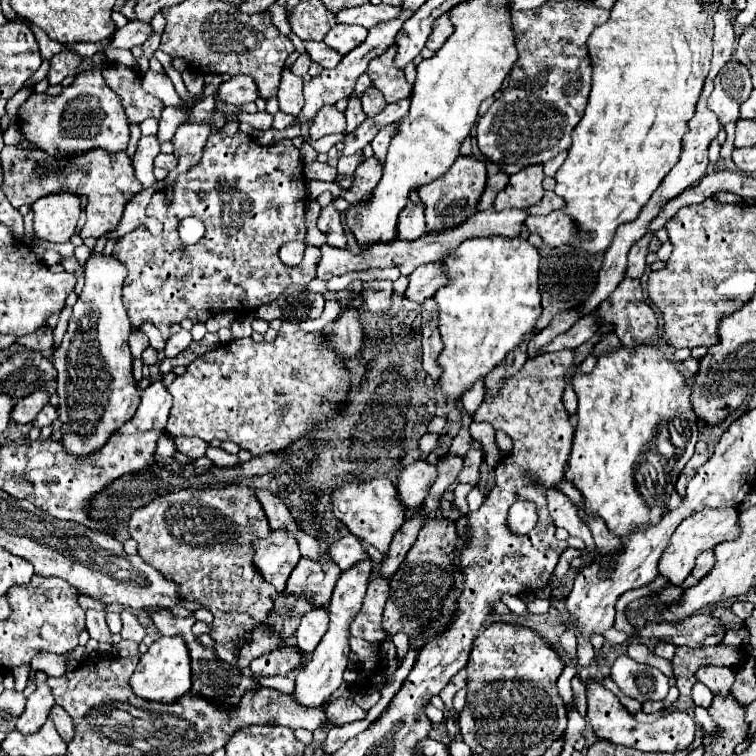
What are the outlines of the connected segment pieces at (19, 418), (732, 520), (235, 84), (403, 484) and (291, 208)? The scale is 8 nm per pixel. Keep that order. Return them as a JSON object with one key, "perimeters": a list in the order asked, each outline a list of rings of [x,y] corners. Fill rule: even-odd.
{"perimeters":[[[[39,390],[39,392],[33,392],[31,396],[25,396],[23,400],[19,400],[11,412],[11,418],[15,424],[29,424],[37,412],[43,408],[43,404],[49,402],[49,394]]],[[[703,508],[701,512],[691,514],[689,518],[685,518],[679,528],[673,532],[669,546],[665,548],[663,556],[659,558],[659,574],[671,584],[671,586],[681,586],[683,580],[691,574],[691,570],[695,568],[695,560],[697,556],[707,550],[707,548],[715,548],[717,544],[725,542],[725,540],[735,540],[739,536],[739,528],[737,528],[737,508],[723,508],[723,510],[713,510],[713,508]]],[[[235,76],[227,82],[221,84],[221,92],[219,98],[225,104],[247,104],[247,102],[255,102],[257,100],[257,84],[251,76]]],[[[425,460],[413,462],[399,472],[397,494],[405,508],[419,508],[437,478],[437,468]]],[[[213,128],[203,148],[201,162],[189,168],[185,174],[177,176],[171,188],[165,190],[165,196],[157,192],[147,206],[147,216],[157,218],[163,224],[163,232],[159,236],[151,236],[147,226],[139,226],[133,232],[125,234],[113,250],[113,256],[123,260],[123,264],[129,268],[127,284],[123,286],[123,304],[129,312],[133,328],[151,322],[161,330],[161,336],[167,342],[171,338],[169,328],[185,318],[195,324],[207,322],[211,316],[221,312],[257,310],[259,306],[277,300],[277,296],[287,286],[309,284],[315,278],[315,268],[321,258],[321,250],[317,246],[307,246],[305,260],[295,268],[289,268],[279,260],[279,248],[285,242],[305,240],[307,200],[309,198],[303,178],[301,152],[293,146],[291,140],[261,146],[243,132],[225,136]],[[187,216],[203,218],[205,224],[205,236],[191,246],[183,244],[177,234],[179,222]]]]}

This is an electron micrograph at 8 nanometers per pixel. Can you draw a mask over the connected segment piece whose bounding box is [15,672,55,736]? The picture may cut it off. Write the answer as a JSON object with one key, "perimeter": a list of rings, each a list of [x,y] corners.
{"perimeter":[[[35,672],[35,684],[37,684],[37,690],[27,698],[27,710],[23,712],[23,716],[19,716],[15,724],[15,728],[25,736],[39,732],[49,716],[49,710],[55,706],[51,690],[47,688],[45,672]]]}

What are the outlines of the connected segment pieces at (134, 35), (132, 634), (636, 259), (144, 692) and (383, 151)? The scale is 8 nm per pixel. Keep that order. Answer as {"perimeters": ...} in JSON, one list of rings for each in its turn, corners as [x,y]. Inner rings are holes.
{"perimeters":[[[[127,22],[127,26],[119,28],[111,36],[111,48],[133,48],[135,44],[143,44],[153,34],[151,24],[147,22]]],[[[129,610],[121,612],[121,620],[123,620],[123,630],[121,630],[121,636],[125,640],[135,640],[135,642],[141,642],[145,638],[145,628],[139,624],[139,620],[135,618],[135,614],[131,614]]],[[[643,236],[629,252],[629,262],[627,262],[627,270],[625,270],[625,278],[641,278],[645,272],[645,256],[647,256],[647,244],[649,244],[651,236]]],[[[161,636],[157,638],[149,650],[141,656],[131,680],[129,680],[131,690],[135,696],[151,702],[163,702],[163,704],[175,704],[179,702],[189,690],[191,690],[191,660],[187,658],[187,646],[179,636],[167,638]]],[[[389,124],[389,126],[381,128],[379,134],[375,136],[375,140],[371,142],[371,146],[373,146],[373,154],[375,154],[375,158],[377,158],[381,164],[385,162],[389,142],[391,142],[391,138],[393,138],[393,134],[395,134],[395,126],[397,126],[397,124]]]]}

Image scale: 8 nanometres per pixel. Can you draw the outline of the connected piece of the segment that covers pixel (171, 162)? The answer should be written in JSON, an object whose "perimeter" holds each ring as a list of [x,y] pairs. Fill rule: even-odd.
{"perimeter":[[[161,152],[161,154],[155,158],[155,168],[165,168],[167,172],[171,172],[175,166],[177,166],[177,160],[175,160],[173,154],[163,154],[163,152]]]}

